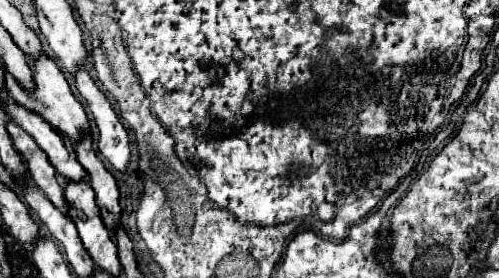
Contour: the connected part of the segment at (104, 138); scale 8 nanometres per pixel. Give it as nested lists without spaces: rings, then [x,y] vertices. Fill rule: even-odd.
[[[80,69],[76,73],[76,87],[80,95],[86,99],[94,121],[100,129],[100,141],[98,149],[100,153],[118,169],[128,173],[130,169],[130,137],[124,129],[118,113],[114,111],[108,97],[96,87],[92,77],[86,69]]]

